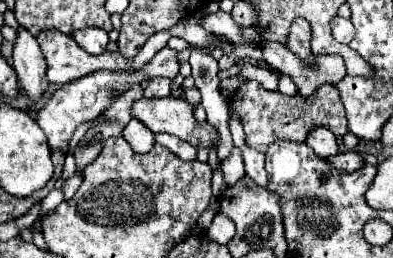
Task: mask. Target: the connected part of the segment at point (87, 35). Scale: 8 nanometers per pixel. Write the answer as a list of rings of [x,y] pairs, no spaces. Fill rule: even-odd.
[[[89,28],[89,30],[79,30],[75,34],[71,34],[71,38],[89,54],[103,54],[109,42],[107,32],[99,30],[99,28]]]

